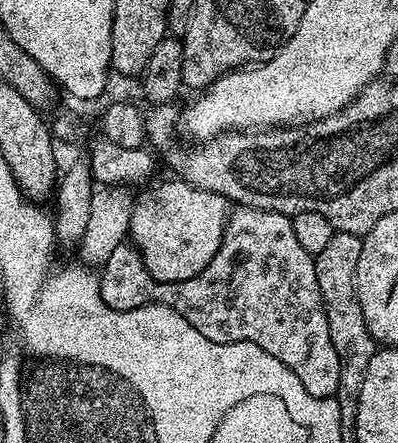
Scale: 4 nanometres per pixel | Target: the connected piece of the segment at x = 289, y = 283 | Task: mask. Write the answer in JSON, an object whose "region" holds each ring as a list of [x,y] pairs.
{"region":[[[246,207],[232,208],[217,255],[213,255],[213,259],[207,264],[205,271],[201,271],[193,279],[178,282],[172,289],[175,290],[172,291],[171,298],[169,298],[171,308],[177,310],[185,319],[189,319],[189,323],[193,327],[197,327],[197,331],[201,331],[201,335],[205,335],[205,339],[217,343],[233,343],[234,341],[257,343],[257,347],[269,351],[269,355],[273,355],[273,359],[281,359],[281,363],[285,363],[285,367],[289,367],[289,371],[293,371],[293,375],[297,375],[297,379],[301,379],[301,383],[305,383],[305,391],[309,391],[309,395],[334,397],[341,379],[341,363],[337,363],[337,351],[333,351],[333,339],[329,339],[329,319],[323,310],[323,296],[319,294],[315,259],[312,253],[305,251],[305,247],[301,247],[301,242],[293,232],[291,217],[288,214]]]}

